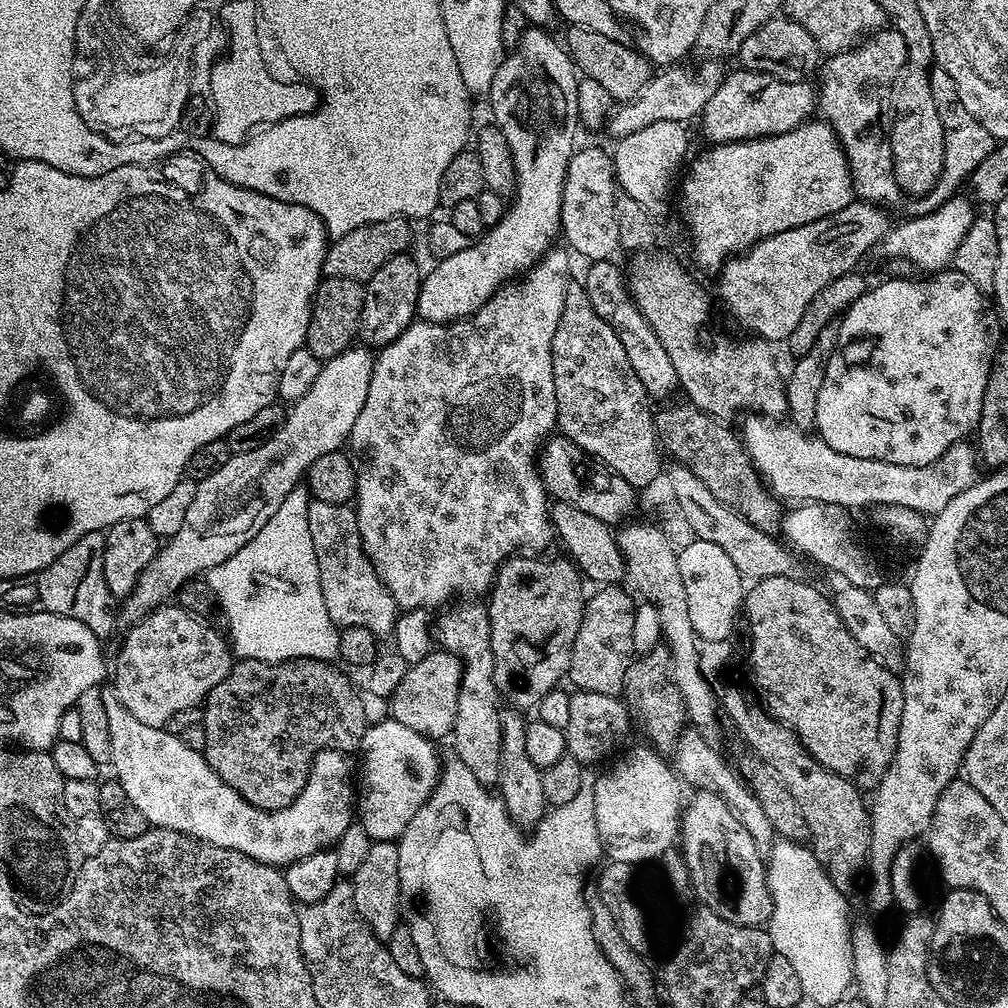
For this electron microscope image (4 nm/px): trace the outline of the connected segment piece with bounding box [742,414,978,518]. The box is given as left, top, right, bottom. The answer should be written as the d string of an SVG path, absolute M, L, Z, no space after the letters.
M755 414L743 417L744 434L742 443L753 466L759 472L761 479L770 489L771 494L781 501L811 502L814 504L836 504L839 508L853 510L852 508L885 508L886 506L906 506L906 510L923 512L925 517L931 518L943 510L953 498L958 498L962 490L976 483L978 473L978 452L968 442L961 442L950 446L946 454L942 454L932 464L919 468L918 466L898 466L894 462L878 462L874 458L850 458L850 454L838 454L819 435L811 431L797 428L791 422L773 422L771 419Z

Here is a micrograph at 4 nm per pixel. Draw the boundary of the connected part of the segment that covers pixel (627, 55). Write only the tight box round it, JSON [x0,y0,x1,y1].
[562,27,654,101]

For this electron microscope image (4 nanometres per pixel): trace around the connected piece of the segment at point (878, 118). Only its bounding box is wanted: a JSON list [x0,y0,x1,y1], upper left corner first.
[818,26,908,210]

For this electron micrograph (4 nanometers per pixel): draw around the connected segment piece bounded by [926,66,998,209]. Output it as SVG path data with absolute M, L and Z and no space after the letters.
M938 66L933 67L930 79L934 94L934 106L938 106L938 118L942 118L944 169L940 175L940 181L928 193L926 203L928 203L929 209L938 209L952 196L957 195L963 184L965 187L966 181L978 166L978 162L982 162L982 158L989 156L998 142L990 134L990 130L986 130L986 126L979 124L966 110L966 106L962 106L962 102L958 98L958 86L954 86L954 78L950 78L950 74L946 74L946 70L942 70Z

